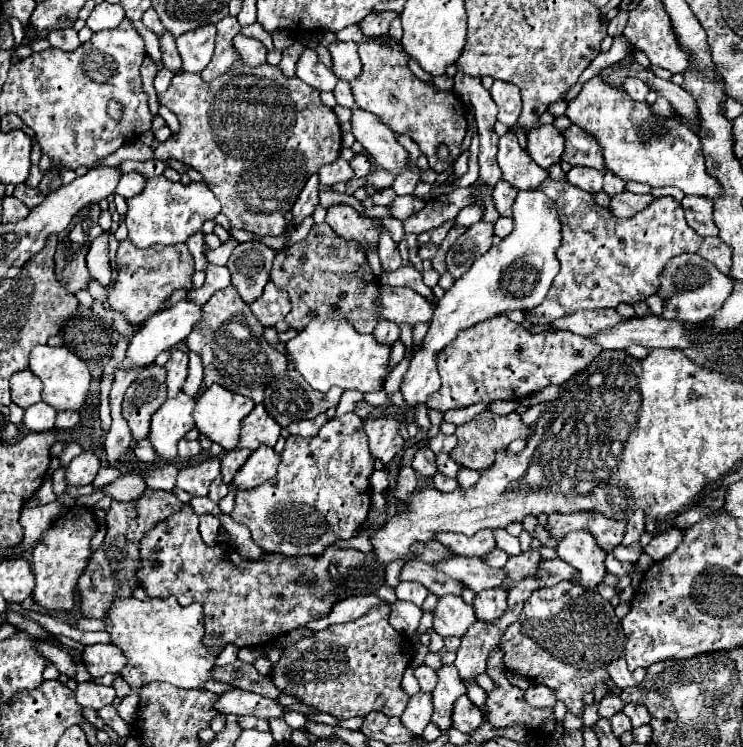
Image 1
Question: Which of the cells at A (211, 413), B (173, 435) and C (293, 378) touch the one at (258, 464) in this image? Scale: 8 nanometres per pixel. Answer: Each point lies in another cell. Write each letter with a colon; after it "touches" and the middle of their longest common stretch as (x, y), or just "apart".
A: apart
B: apart
C: apart

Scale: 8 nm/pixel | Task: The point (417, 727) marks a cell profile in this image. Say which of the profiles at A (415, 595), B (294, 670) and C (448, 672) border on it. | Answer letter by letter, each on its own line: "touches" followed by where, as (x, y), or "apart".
A: apart
B: touches (405, 707)
C: touches (432, 707)

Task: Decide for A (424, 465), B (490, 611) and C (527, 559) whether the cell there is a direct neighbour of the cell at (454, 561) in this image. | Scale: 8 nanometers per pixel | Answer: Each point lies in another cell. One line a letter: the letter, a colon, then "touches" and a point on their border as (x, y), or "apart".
A: apart
B: touches (487, 589)
C: touches (504, 577)

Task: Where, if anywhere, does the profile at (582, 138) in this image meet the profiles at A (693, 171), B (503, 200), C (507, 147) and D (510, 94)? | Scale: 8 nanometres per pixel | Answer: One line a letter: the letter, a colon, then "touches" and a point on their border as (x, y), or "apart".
A: touches (596, 141)
B: apart
C: apart
D: apart

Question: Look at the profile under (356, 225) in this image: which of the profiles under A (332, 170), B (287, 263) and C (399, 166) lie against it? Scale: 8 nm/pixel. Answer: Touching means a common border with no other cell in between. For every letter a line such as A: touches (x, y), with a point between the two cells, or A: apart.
A: apart
B: touches (343, 237)
C: apart

